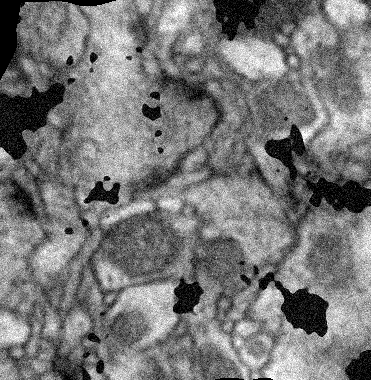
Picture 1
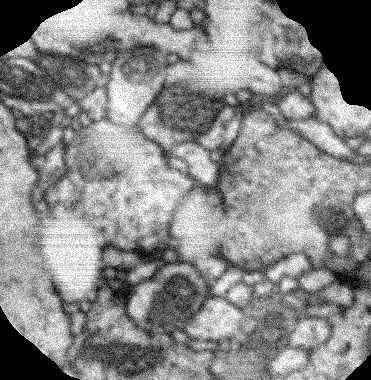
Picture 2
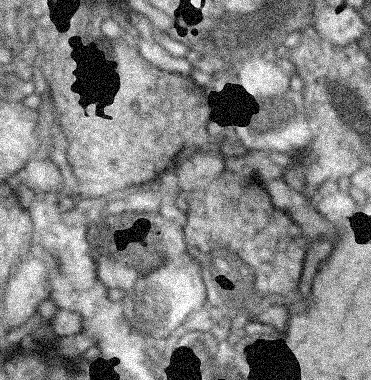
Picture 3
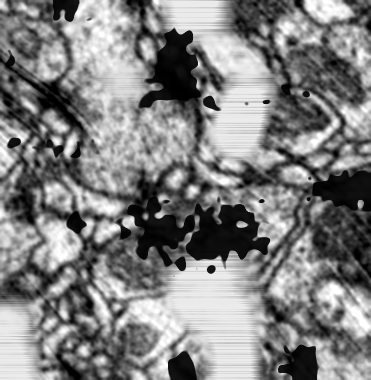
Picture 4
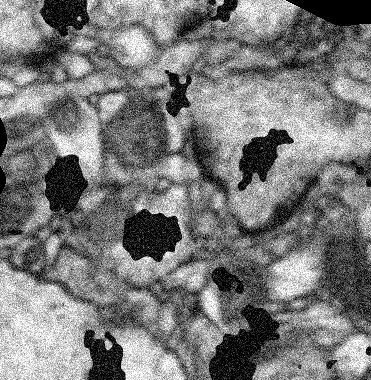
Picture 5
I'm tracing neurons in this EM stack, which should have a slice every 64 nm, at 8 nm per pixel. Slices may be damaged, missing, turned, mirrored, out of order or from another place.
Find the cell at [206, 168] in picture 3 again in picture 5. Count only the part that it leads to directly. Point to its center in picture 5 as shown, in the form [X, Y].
[206, 224]

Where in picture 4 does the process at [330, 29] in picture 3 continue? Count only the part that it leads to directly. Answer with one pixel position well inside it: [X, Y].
[328, 10]

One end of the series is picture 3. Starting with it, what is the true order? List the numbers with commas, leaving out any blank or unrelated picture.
3, 2, 5, 1, 4

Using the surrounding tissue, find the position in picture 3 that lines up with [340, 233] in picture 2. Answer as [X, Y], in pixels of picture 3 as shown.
[103, 37]

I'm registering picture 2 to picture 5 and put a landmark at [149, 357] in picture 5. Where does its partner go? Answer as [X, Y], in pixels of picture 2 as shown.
[39, 302]

